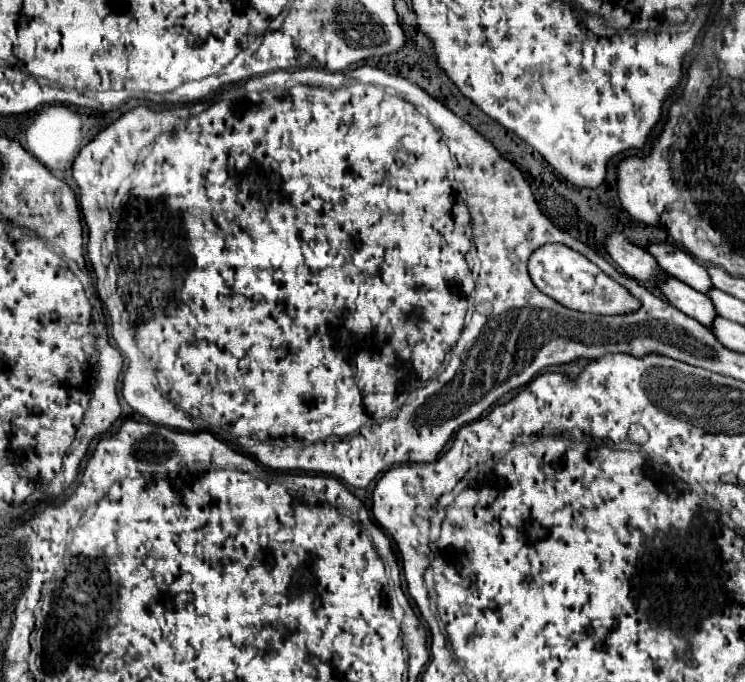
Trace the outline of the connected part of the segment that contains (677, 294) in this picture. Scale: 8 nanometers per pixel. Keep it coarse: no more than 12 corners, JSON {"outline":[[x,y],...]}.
{"outline":[[668,276],[656,288],[680,312],[708,326],[716,318],[706,294]]}

